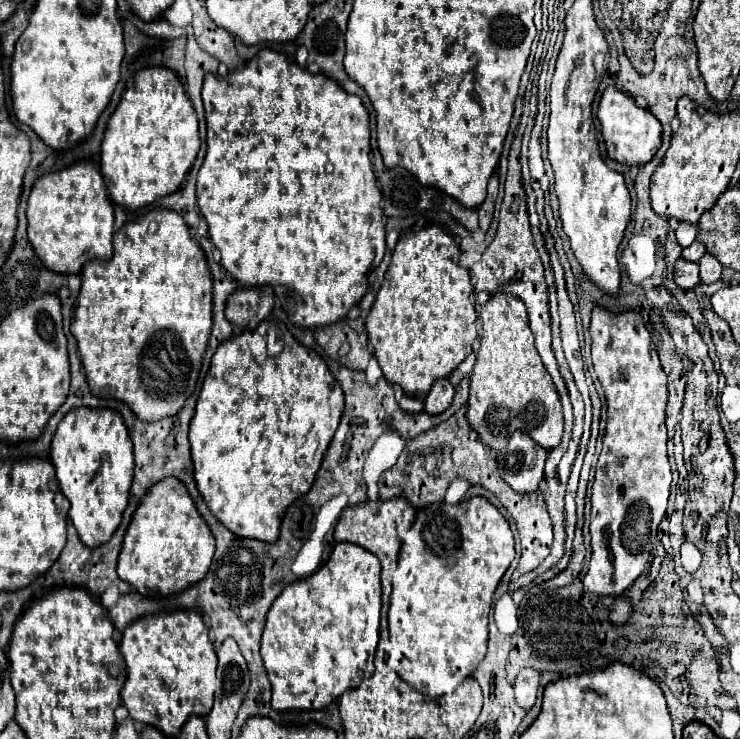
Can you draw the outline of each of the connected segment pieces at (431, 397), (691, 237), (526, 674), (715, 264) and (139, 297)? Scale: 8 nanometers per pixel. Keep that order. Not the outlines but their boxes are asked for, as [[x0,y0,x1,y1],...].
[[425,379,455,415],[675,223,697,249],[515,669,539,711],[699,253,721,283],[71,209,213,421]]

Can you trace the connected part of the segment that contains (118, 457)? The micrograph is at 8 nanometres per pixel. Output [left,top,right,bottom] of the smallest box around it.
[51,407,133,547]

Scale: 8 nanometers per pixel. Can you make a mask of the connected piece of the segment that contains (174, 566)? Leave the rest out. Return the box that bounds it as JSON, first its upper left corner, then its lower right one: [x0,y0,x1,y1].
[117,477,215,597]

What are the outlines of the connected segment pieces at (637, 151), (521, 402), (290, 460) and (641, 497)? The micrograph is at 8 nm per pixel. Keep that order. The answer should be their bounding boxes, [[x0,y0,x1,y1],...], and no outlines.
[[597,87,661,165],[467,293,563,451],[189,329,343,541],[583,309,671,597]]

